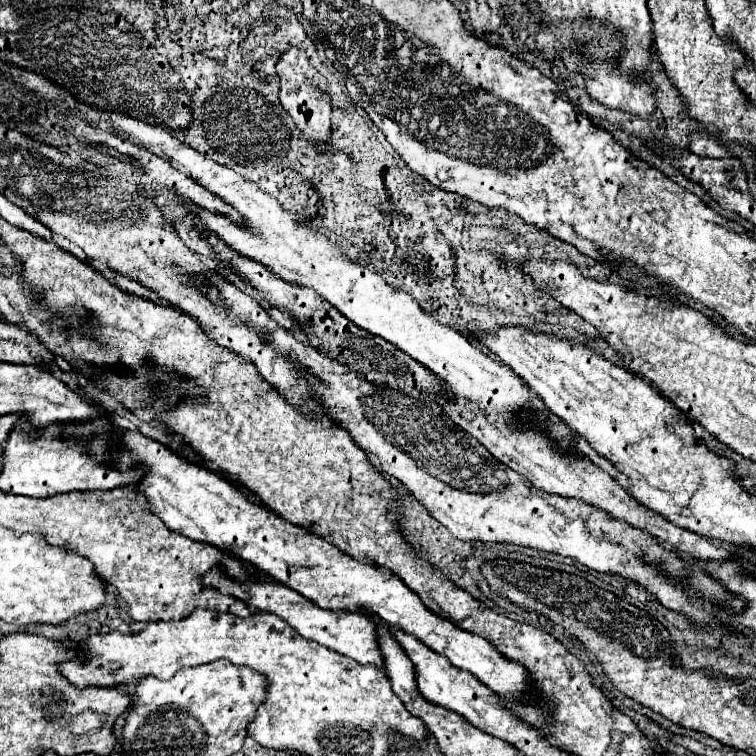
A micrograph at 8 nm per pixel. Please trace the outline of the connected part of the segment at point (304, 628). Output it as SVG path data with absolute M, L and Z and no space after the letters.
M214 567L210 573L206 573L206 577L202 577L202 581L206 585L216 587L218 591L222 591L226 595L232 595L232 597L244 601L250 609L268 611L268 613L274 613L274 615L282 617L290 627L294 627L306 639L314 639L314 641L322 643L324 647L328 647L328 649L332 649L332 651L336 651L344 657L354 659L360 665L372 663L378 669L384 669L384 659L382 659L382 651L380 651L380 643L378 643L376 623L360 611L350 613L350 611L320 609L318 605L310 603L306 597L298 595L296 591L290 591L288 587L282 587L280 583L274 583L272 579L266 579L266 575L258 575L258 579L254 579L254 581L238 583L238 581L226 577L220 567Z

